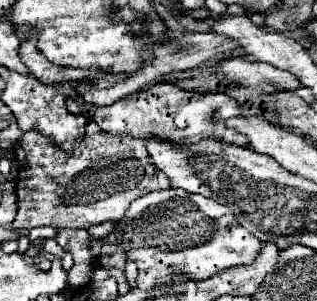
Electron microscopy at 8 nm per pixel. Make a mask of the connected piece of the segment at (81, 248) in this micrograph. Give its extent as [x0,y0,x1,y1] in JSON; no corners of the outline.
[54,230,92,270]

